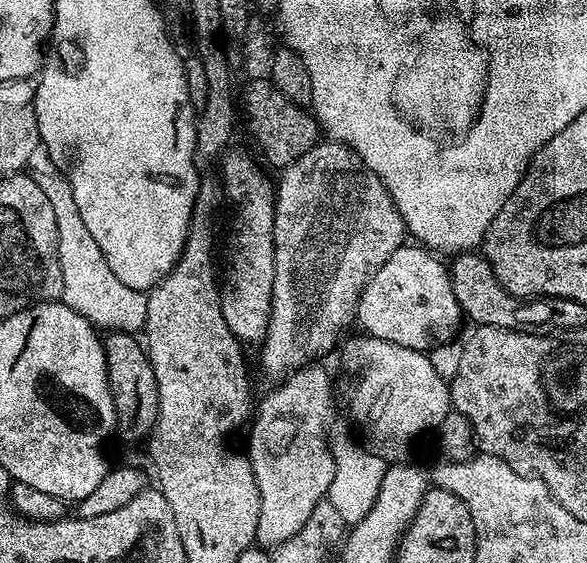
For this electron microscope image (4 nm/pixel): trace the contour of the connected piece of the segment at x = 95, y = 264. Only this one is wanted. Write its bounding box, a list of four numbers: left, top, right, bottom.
[35,173,148,333]

